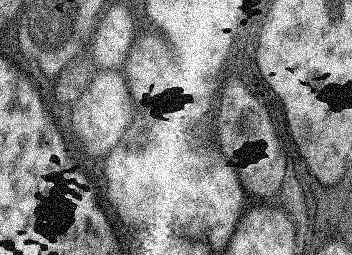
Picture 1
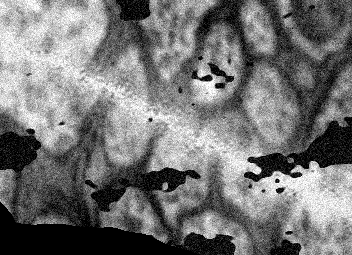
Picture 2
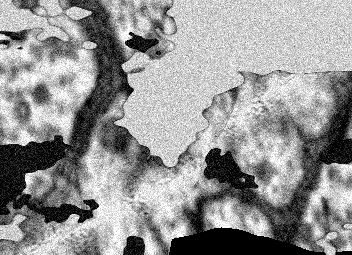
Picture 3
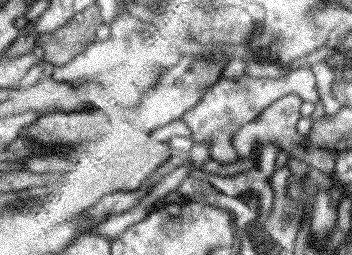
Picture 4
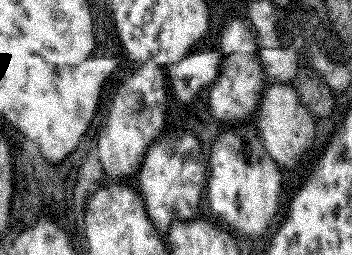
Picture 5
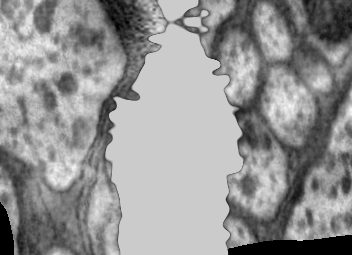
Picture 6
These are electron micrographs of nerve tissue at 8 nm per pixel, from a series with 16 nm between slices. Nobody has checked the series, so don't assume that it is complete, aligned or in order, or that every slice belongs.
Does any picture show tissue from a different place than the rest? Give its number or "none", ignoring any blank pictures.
4

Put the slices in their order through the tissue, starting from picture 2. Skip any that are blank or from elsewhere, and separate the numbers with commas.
2, 3, 6, 1, 5

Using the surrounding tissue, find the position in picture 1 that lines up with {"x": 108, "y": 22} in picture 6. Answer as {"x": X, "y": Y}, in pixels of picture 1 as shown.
{"x": 271, "y": 20}

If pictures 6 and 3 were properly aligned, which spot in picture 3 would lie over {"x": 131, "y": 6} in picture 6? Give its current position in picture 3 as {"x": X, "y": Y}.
{"x": 105, "y": 16}

